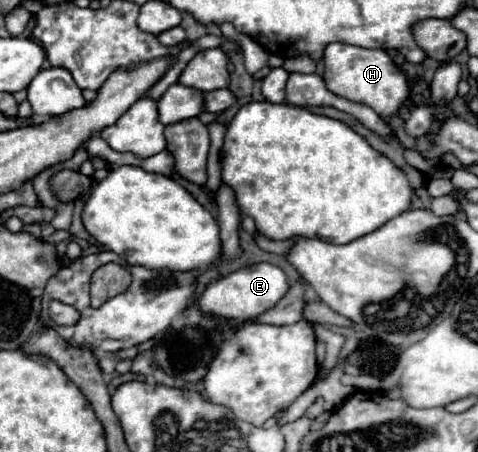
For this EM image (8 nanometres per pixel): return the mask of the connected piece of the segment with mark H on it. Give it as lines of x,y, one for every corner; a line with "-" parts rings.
329,43
323,61
323,79
329,91
349,101
365,103
383,117
397,113
399,107
409,99
409,83
405,79
405,73
393,65
385,49
363,49
349,43

